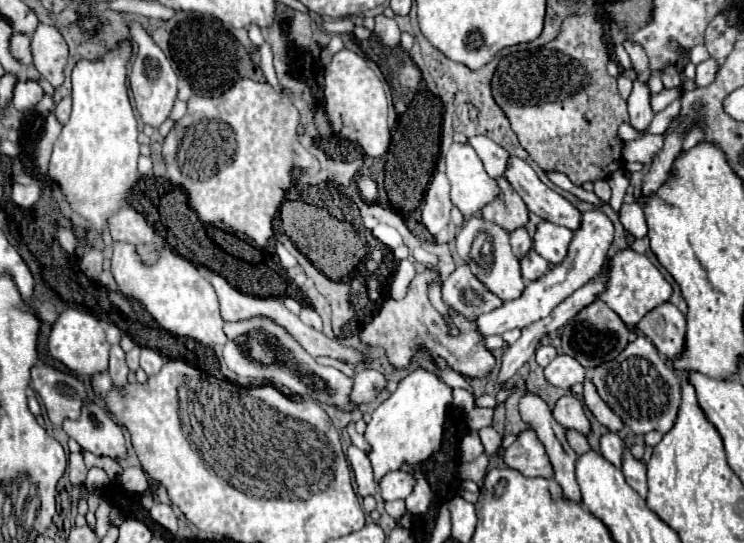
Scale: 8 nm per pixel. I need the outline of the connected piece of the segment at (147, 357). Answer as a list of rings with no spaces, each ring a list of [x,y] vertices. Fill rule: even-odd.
[[[142,349],[142,355],[140,355],[140,367],[146,371],[148,377],[156,375],[164,365],[164,359],[160,357],[160,353],[152,351],[152,349]]]

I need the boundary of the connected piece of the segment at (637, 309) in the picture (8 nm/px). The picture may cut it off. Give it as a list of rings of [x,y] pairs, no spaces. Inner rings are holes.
[[[622,249],[606,261],[606,291],[602,291],[598,299],[604,301],[614,313],[618,313],[624,323],[636,325],[648,311],[668,301],[670,295],[670,283],[662,277],[662,273],[648,257],[636,253],[634,249]]]

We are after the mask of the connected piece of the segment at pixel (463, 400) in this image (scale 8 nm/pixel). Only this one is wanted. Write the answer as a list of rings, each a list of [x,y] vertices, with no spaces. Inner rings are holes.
[[[456,389],[454,391],[454,405],[462,407],[464,411],[472,411],[474,409],[474,397],[464,389]]]

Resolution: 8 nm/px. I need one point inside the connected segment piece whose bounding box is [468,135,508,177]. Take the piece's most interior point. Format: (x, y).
(493, 157)

